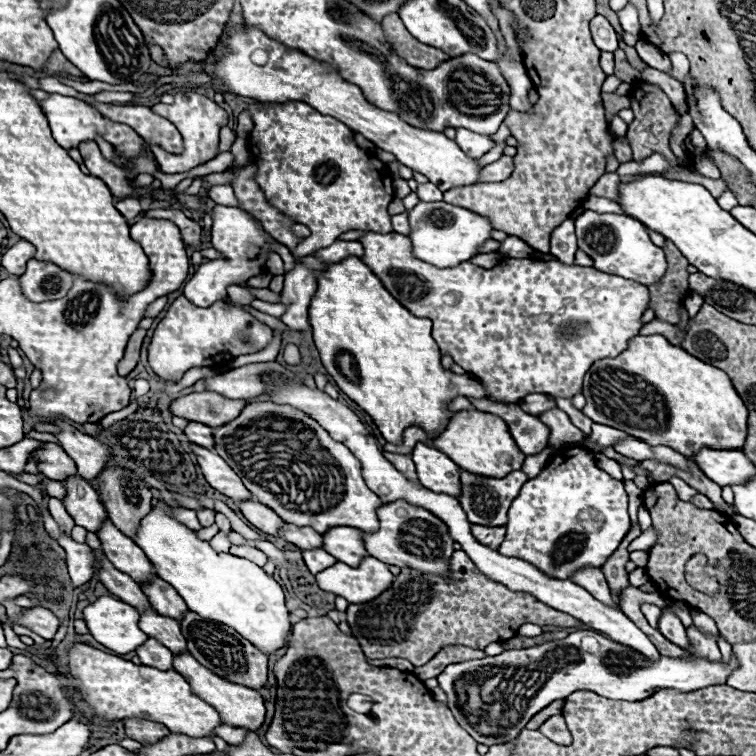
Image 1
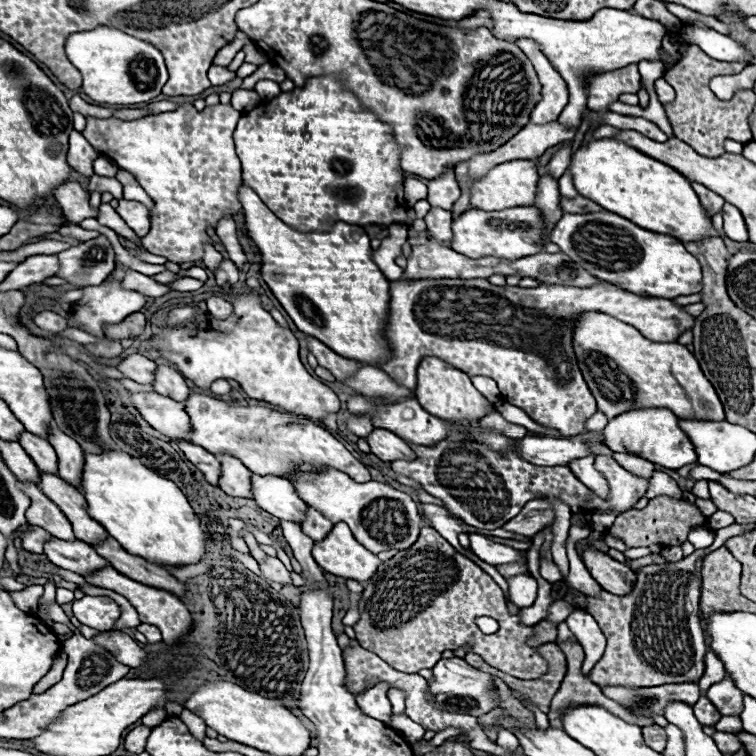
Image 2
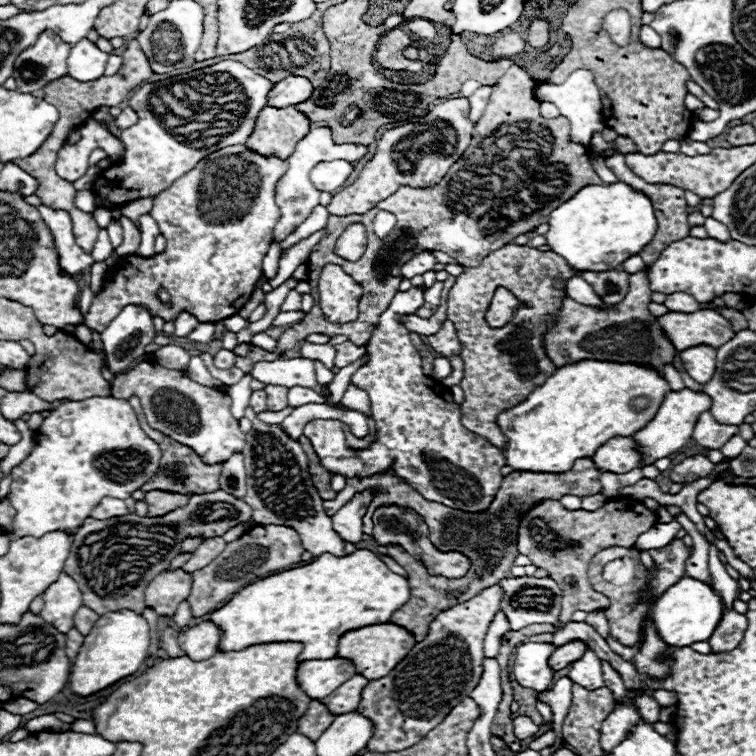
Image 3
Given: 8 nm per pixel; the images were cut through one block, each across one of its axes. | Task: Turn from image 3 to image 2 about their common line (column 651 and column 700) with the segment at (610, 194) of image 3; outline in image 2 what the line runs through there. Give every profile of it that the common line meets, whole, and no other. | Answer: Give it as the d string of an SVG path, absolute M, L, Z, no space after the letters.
M602 138L602 140L594 140L586 146L582 146L574 158L572 158L572 164L570 164L570 172L572 172L572 178L574 178L574 186L578 190L578 194L594 200L596 204L600 204L602 208L622 216L622 218L628 218L630 222L634 222L636 226L644 228L644 230L652 230L652 232L658 232L658 234L668 234L668 236L674 236L682 242L698 242L698 240L704 240L704 238L712 238L712 236L720 236L724 238L712 224L712 216L704 210L704 206L700 204L694 188L690 186L690 182L680 174L676 172L674 168L626 146L626 144L620 144L616 140L610 140L610 138Z

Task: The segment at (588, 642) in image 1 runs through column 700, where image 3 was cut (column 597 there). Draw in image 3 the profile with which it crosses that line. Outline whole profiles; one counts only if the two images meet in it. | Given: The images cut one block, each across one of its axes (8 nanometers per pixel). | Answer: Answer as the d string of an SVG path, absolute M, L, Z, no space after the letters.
M586 650L580 660L570 664L568 678L574 684L580 684L584 688L602 688L604 680L602 680L602 662L600 662L600 658L594 652Z

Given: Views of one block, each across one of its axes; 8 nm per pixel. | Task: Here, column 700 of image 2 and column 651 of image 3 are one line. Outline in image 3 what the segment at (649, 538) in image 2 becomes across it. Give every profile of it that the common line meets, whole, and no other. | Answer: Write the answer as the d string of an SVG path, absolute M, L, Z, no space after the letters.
M548 500L532 508L520 524L518 532L518 550L526 554L536 568L544 568L556 584L562 588L562 614L558 626L570 622L574 610L600 612L610 604L600 602L600 592L596 592L586 576L586 568L594 554L612 546L634 546L638 536L648 532L656 524L656 514L650 512L638 500L616 500L606 502L598 510L566 510L558 500Z

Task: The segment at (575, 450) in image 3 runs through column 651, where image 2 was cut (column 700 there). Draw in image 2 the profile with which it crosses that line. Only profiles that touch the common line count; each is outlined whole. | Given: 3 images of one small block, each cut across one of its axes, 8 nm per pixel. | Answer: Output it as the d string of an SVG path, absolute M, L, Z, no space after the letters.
M584 314L578 316L576 332L574 332L574 352L584 374L584 380L596 398L598 410L608 418L620 416L620 412L640 410L640 408L670 408L678 418L686 420L724 420L722 402L702 374L698 360L692 352L678 342L652 342L646 340L634 326L620 322L608 314Z

